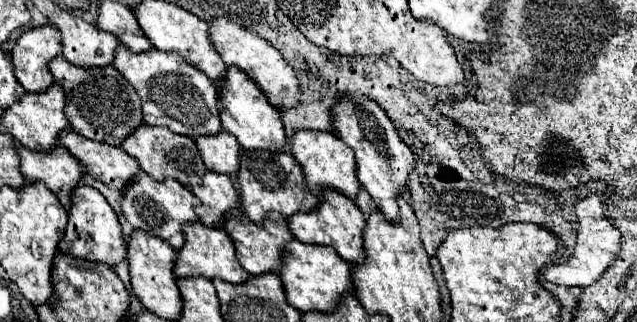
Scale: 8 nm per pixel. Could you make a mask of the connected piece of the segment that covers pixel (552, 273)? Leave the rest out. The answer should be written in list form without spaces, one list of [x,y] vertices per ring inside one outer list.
[[[591,195],[583,201],[579,201],[575,205],[575,213],[577,213],[577,223],[579,223],[579,229],[577,229],[577,243],[575,243],[575,251],[573,255],[567,259],[567,263],[563,265],[551,265],[545,269],[545,279],[549,283],[555,283],[555,285],[565,285],[565,287],[585,287],[585,285],[591,285],[595,283],[603,271],[615,261],[617,257],[617,251],[619,251],[619,241],[621,241],[621,233],[619,229],[615,229],[609,219],[605,217],[605,205],[601,201],[601,197],[597,195]]]

